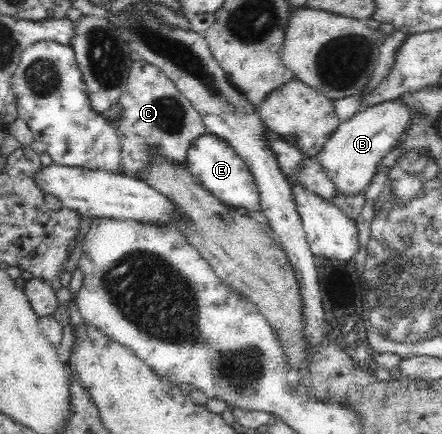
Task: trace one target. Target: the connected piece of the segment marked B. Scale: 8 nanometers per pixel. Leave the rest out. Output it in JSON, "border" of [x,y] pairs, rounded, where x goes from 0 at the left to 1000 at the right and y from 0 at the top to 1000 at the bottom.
{"border":[[[878,230],[819,247],[765,288],[715,362],[769,445],[792,452],[824,442],[837,429],[867,364],[910,323],[930,283],[930,260],[932,251],[923,251],[914,233]]]}

